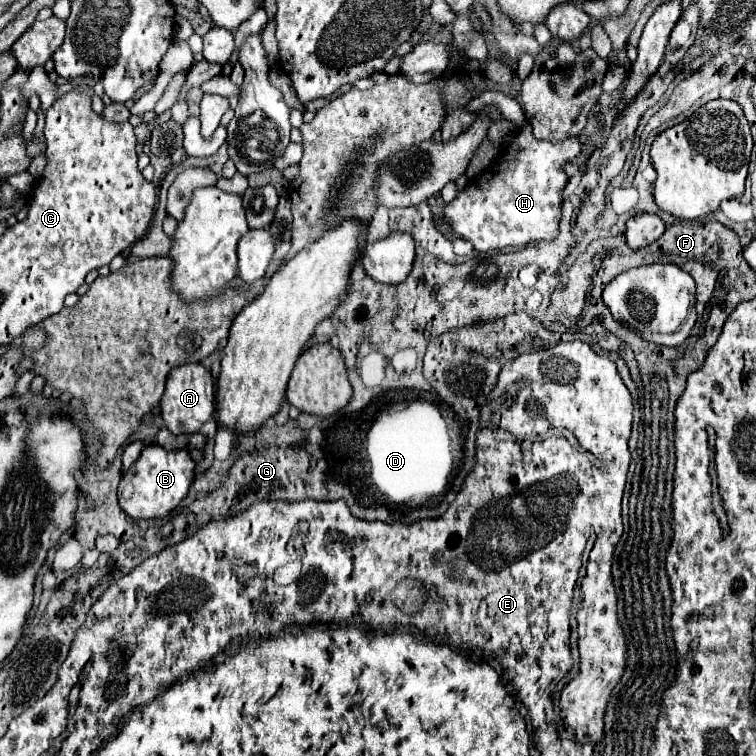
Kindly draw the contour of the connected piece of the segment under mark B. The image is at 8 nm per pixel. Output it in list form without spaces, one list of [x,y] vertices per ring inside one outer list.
[[[146,445],[138,461],[122,475],[118,487],[120,507],[132,519],[162,519],[166,517],[188,493],[194,479],[194,461],[188,451],[164,451],[160,445]]]

